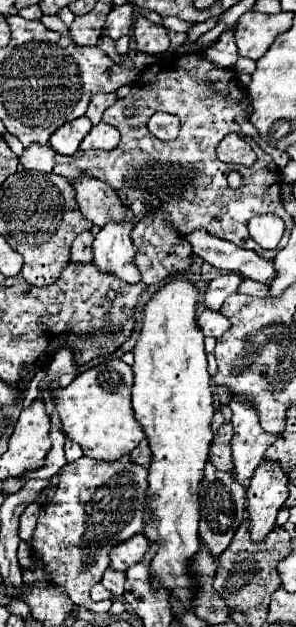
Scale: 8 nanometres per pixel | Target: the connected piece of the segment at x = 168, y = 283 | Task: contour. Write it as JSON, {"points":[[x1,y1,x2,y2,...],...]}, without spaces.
{"points":[[171,274,163,282,163,286,149,298,149,302,143,306,143,318,141,318,141,330,137,344,133,346,135,364,133,364,133,410,135,418,145,430,145,436,149,438,149,446,153,452,153,462,149,466,149,488,147,488,147,516,143,534,159,544,159,550,151,562,151,576,181,600,185,608,191,604,191,590,193,582,187,572,189,558,199,548,199,482,203,478,203,466,207,462,207,454,211,448,213,432,209,430,211,418,213,418,213,392,209,384,209,372,207,372,207,358,205,358,205,344,203,344,203,332,197,326,197,306,203,298,203,292,197,290,195,282,187,278,187,274]]}

